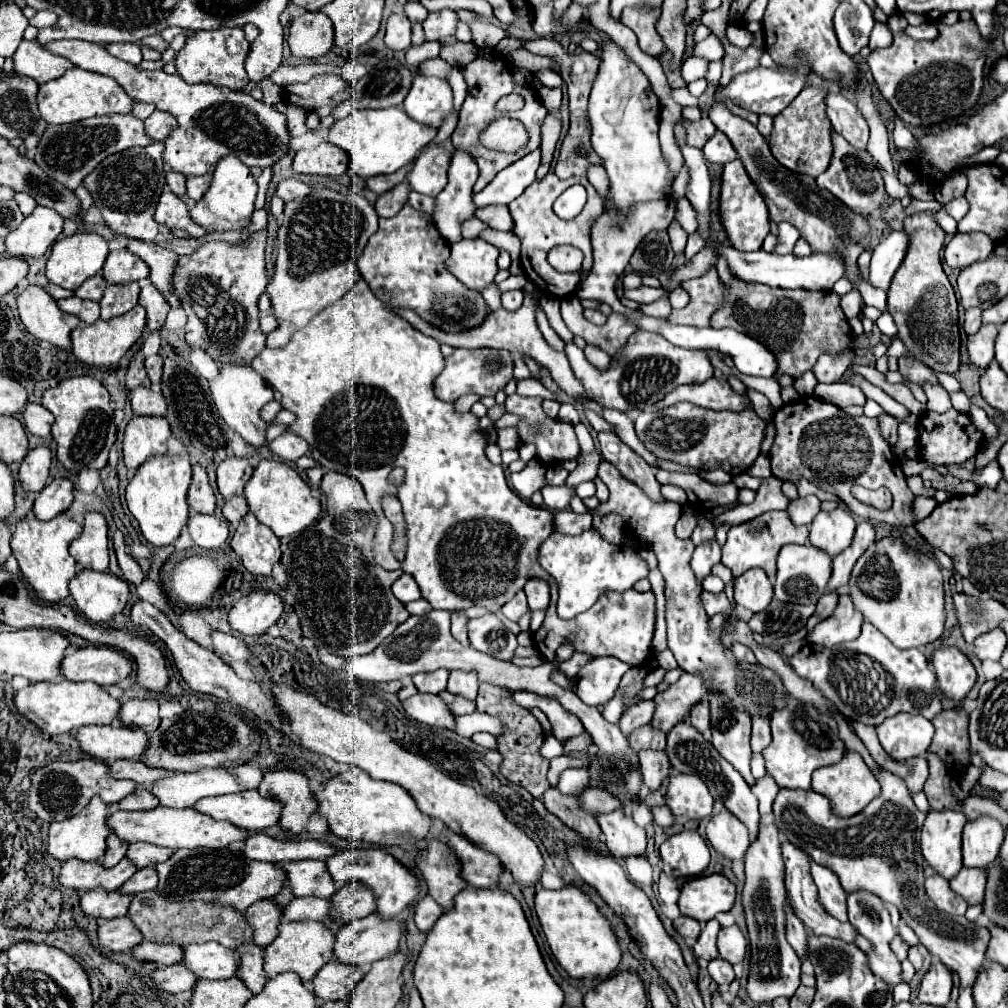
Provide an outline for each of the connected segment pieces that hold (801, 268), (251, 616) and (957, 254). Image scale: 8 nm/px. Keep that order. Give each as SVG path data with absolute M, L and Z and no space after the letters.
M719 245L717 255L723 255L729 263L729 269L735 277L747 283L765 283L769 287L783 287L783 289L809 289L809 291L829 291L837 279L845 275L845 265L837 255L831 253L813 253L809 257L795 257L795 255L777 255L765 251L737 251L733 247Z
M253 591L241 597L229 611L229 625L231 629L239 631L241 635L261 635L283 613L281 599L271 591Z
M957 233L945 247L945 263L953 269L969 267L993 253L993 241L981 233Z

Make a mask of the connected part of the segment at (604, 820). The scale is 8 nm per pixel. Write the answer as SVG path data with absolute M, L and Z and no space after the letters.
M613 811L609 815L597 817L601 831L605 835L607 851L613 857L627 859L627 857L641 857L645 855L645 831L635 825L633 819L629 819L621 811Z

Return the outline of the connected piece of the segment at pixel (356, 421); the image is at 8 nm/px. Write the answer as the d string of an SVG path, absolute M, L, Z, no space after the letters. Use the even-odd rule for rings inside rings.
M357 281L353 285L353 289L339 299L337 303L333 303L331 307L327 307L325 313L319 313L317 319L311 319L311 323L303 329L299 329L291 341L281 347L281 349L263 349L253 361L251 361L253 369L277 391L281 391L283 399L281 405L283 409L295 413L295 423L287 427L287 431L293 431L295 435L303 437L309 447L311 447L311 455L313 459L327 471L341 471L341 473L349 473L353 477L357 477L365 489L367 501L373 507L379 525L375 531L375 539L373 539L373 563L383 567L386 570L392 571L396 569L403 569L405 573L413 575L419 589L421 589L421 597L427 599L431 603L433 609L469 609L473 605L485 607L489 609L489 613L497 613L509 599L513 593L521 591L523 585L527 583L527 579L541 579L543 571L537 563L537 549L539 545L553 533L553 515L547 509L539 509L539 507L531 507L529 503L525 503L521 497L517 497L505 479L505 469L501 465L493 465L487 457L485 457L485 439L481 435L481 431L477 429L477 417L467 413L467 415L457 415L453 409L453 403L445 403L439 401L433 393L433 379L437 375L437 371L441 371L445 367L443 355L439 351L439 343L433 337L423 335L421 331L413 329L409 323L405 323L405 319L399 319L399 315L395 315L393 311L385 309L381 305L379 299L375 299L375 295L371 293L369 285L365 281ZM395 467L405 467L405 479L401 485L391 485L387 481L387 471L395 469ZM381 491L383 493L393 493L399 497L401 505L403 505L403 517L405 517L405 535L407 535L407 551L405 551L405 561L399 562L392 550L391 541L393 541L393 525L391 521L387 521L387 517L381 511Z

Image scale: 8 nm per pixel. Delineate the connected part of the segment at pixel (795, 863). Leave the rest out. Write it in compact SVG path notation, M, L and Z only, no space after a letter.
M783 841L783 861L785 861L785 887L789 895L789 903L795 911L795 915L805 923L811 935L829 935L829 937L839 937L847 943L853 943L855 939L855 927L851 923L841 923L835 917L831 917L823 905L817 899L817 887L809 875L809 857L801 849L793 847L789 841Z

